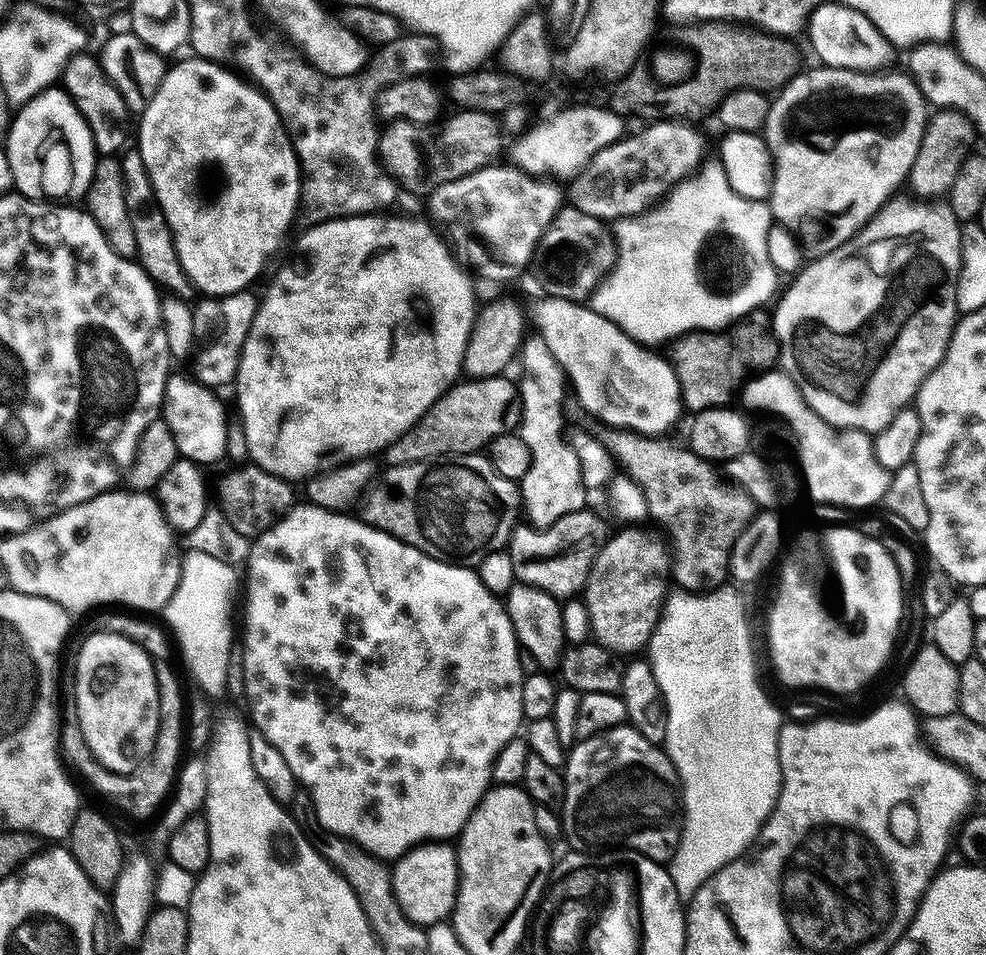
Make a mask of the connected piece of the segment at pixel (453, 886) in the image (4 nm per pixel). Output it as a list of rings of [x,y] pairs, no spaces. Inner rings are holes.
[[[425,842],[404,853],[391,865],[392,885],[398,898],[398,906],[402,906],[402,914],[410,918],[410,922],[421,926],[445,923],[456,908],[456,891],[460,889],[460,867],[456,861],[456,849],[448,842]]]

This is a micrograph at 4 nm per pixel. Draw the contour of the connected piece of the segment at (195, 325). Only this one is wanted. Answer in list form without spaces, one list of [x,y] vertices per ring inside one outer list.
[[[252,290],[231,292],[228,296],[200,298],[194,304],[190,329],[196,339],[196,372],[195,379],[205,386],[216,384],[231,385],[236,379],[236,368],[240,365],[240,355],[244,349],[246,338],[250,334],[250,326],[254,322],[257,293]]]

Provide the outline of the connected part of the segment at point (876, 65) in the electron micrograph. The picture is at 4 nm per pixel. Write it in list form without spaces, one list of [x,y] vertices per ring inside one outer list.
[[[825,2],[813,10],[812,19],[806,25],[806,36],[812,39],[812,48],[820,59],[817,61],[829,68],[855,68],[857,72],[874,72],[887,69],[891,65],[888,63],[892,60],[894,45],[876,29],[874,22],[870,22],[870,18],[866,18],[858,10],[849,8],[847,3]]]

